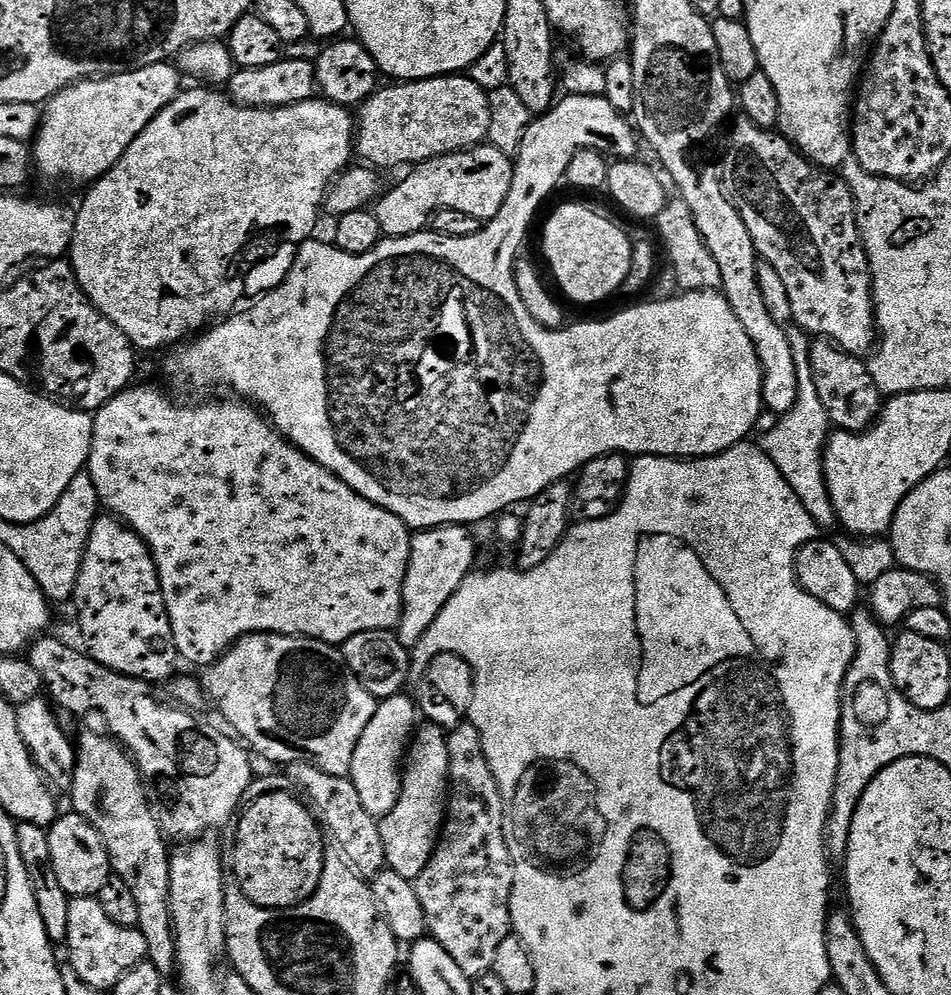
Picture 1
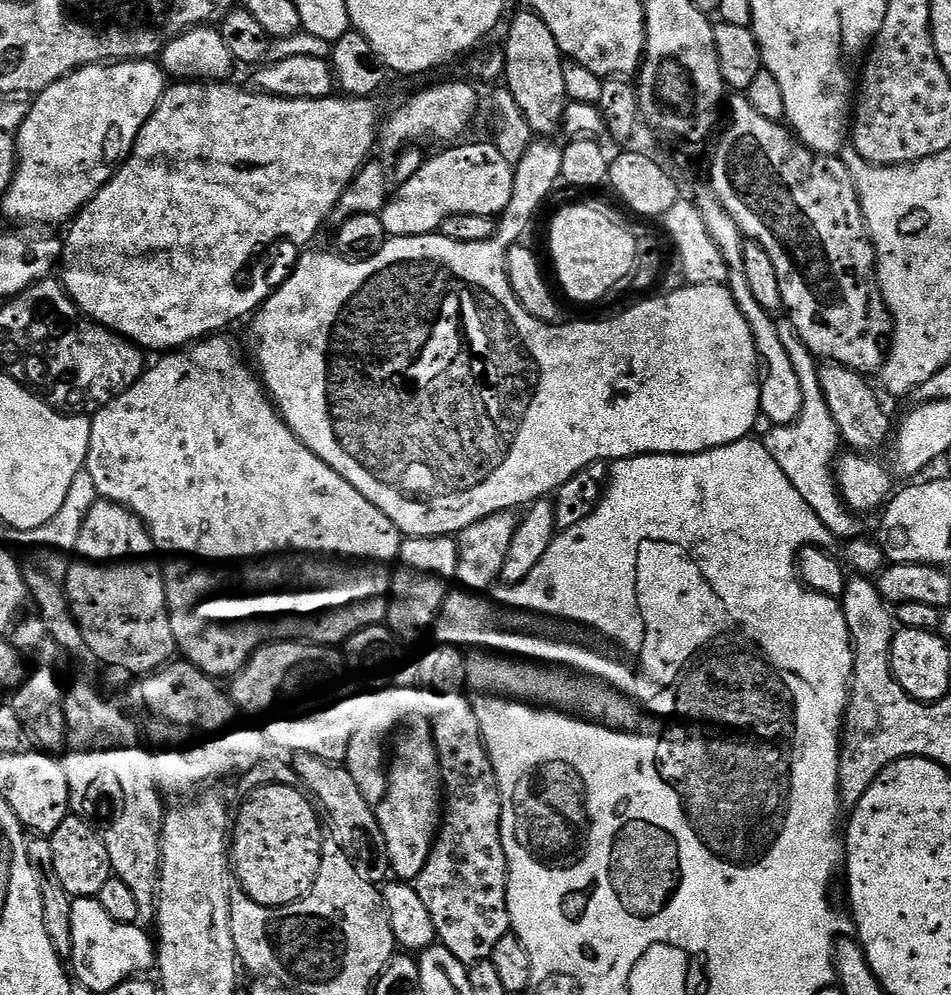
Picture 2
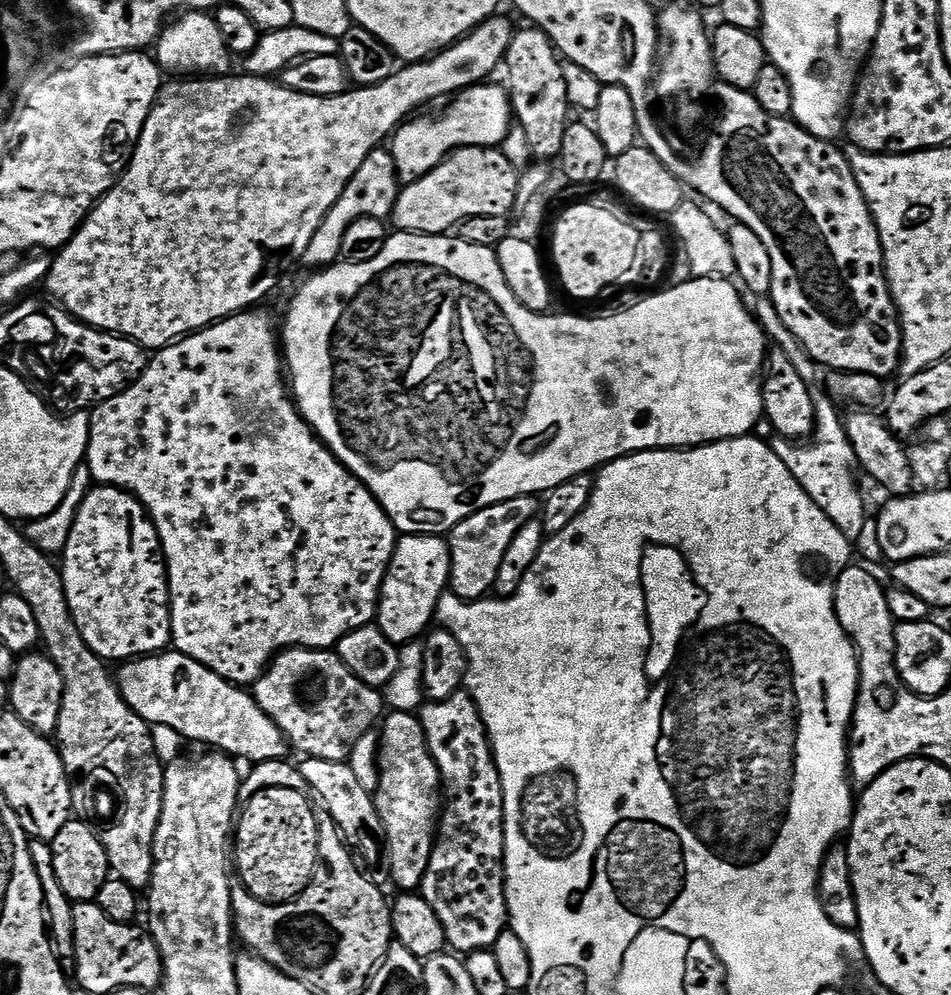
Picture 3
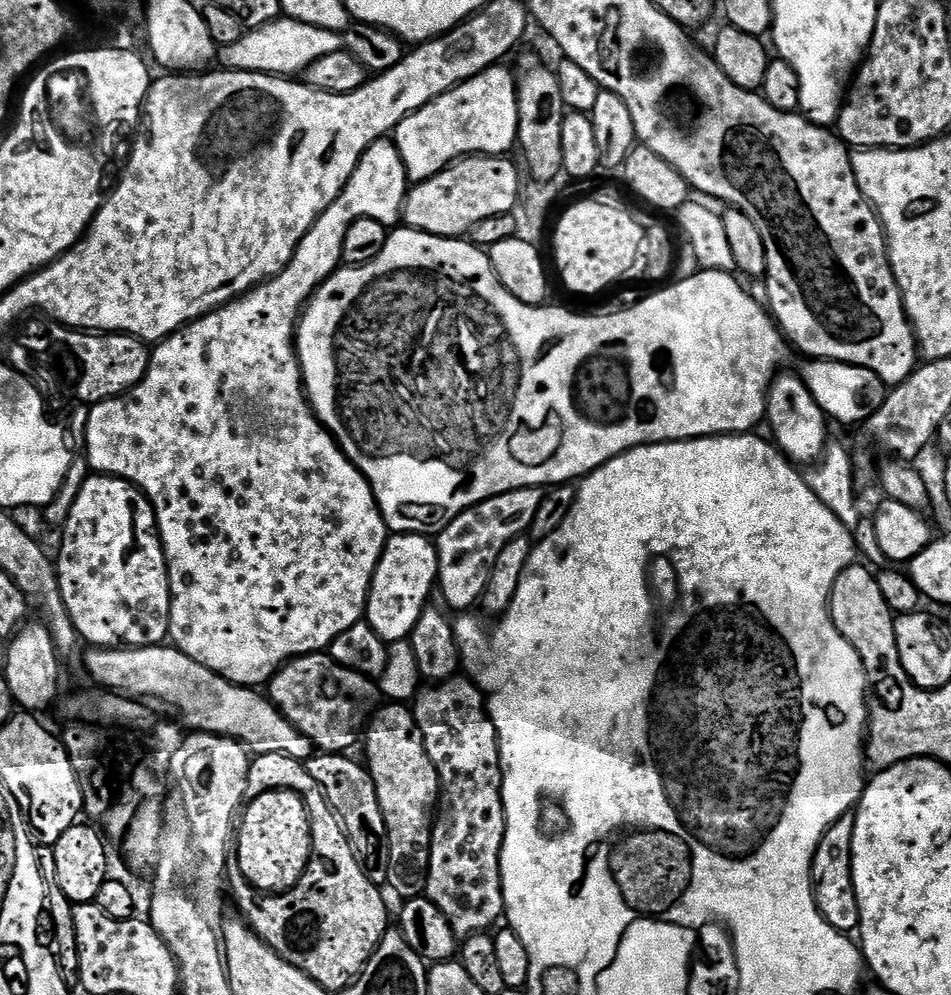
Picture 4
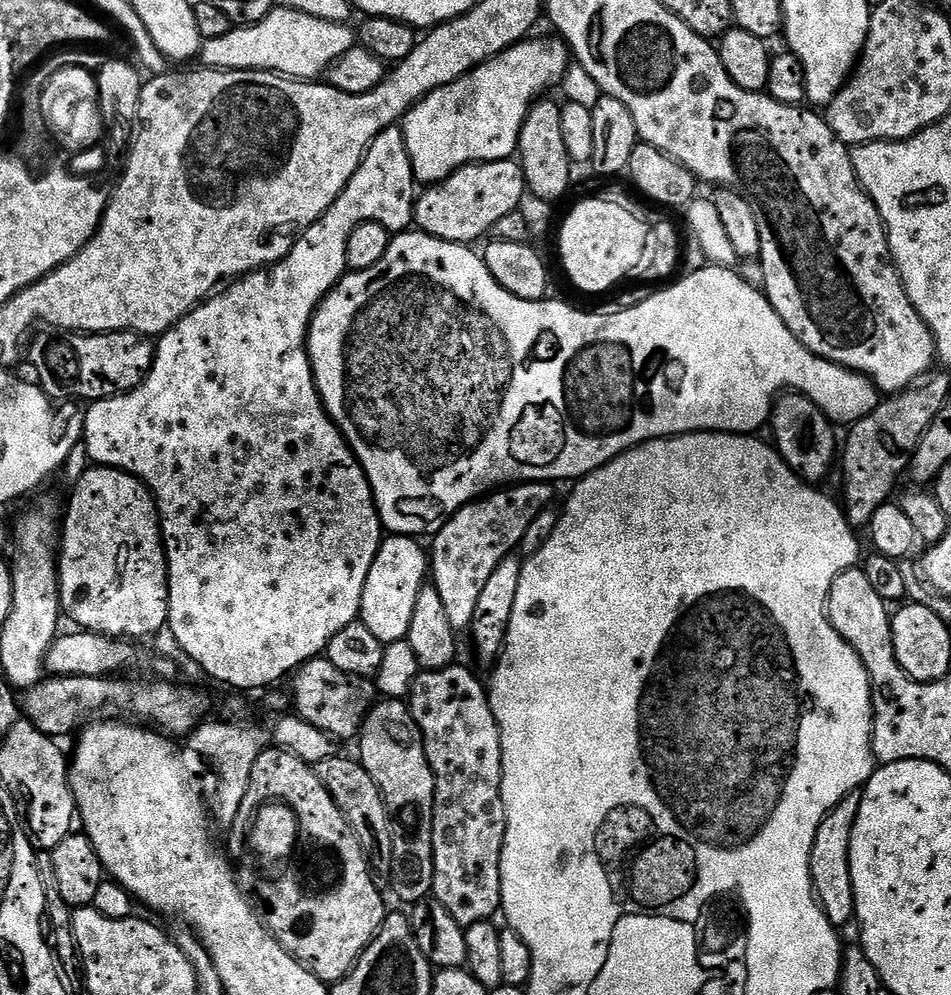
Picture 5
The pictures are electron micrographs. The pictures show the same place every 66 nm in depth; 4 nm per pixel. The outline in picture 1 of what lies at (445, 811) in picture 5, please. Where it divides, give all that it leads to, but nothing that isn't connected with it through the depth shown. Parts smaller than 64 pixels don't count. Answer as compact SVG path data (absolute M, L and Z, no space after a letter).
M470 722L459 724L448 732L446 751L450 754L450 791L444 826L440 829L440 840L426 870L418 874L414 883L418 902L422 902L422 910L426 913L427 935L438 941L442 950L446 950L446 954L458 962L458 970L462 970L462 974L475 978L492 971L494 954L502 938L513 931L512 887L516 865L512 863L512 855L506 846L504 803L500 786L482 746L482 734L478 734Z

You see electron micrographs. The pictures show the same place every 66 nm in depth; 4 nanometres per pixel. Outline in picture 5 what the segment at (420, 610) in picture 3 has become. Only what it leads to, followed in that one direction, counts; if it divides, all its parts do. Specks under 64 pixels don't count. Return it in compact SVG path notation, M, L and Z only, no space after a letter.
M388 534L380 541L380 549L374 558L374 566L370 566L370 574L366 574L366 586L362 590L362 606L358 617L359 623L374 634L386 646L405 639L410 630L410 618L414 618L414 602L418 602L418 594L426 587L430 576L430 556L419 539L410 536Z

